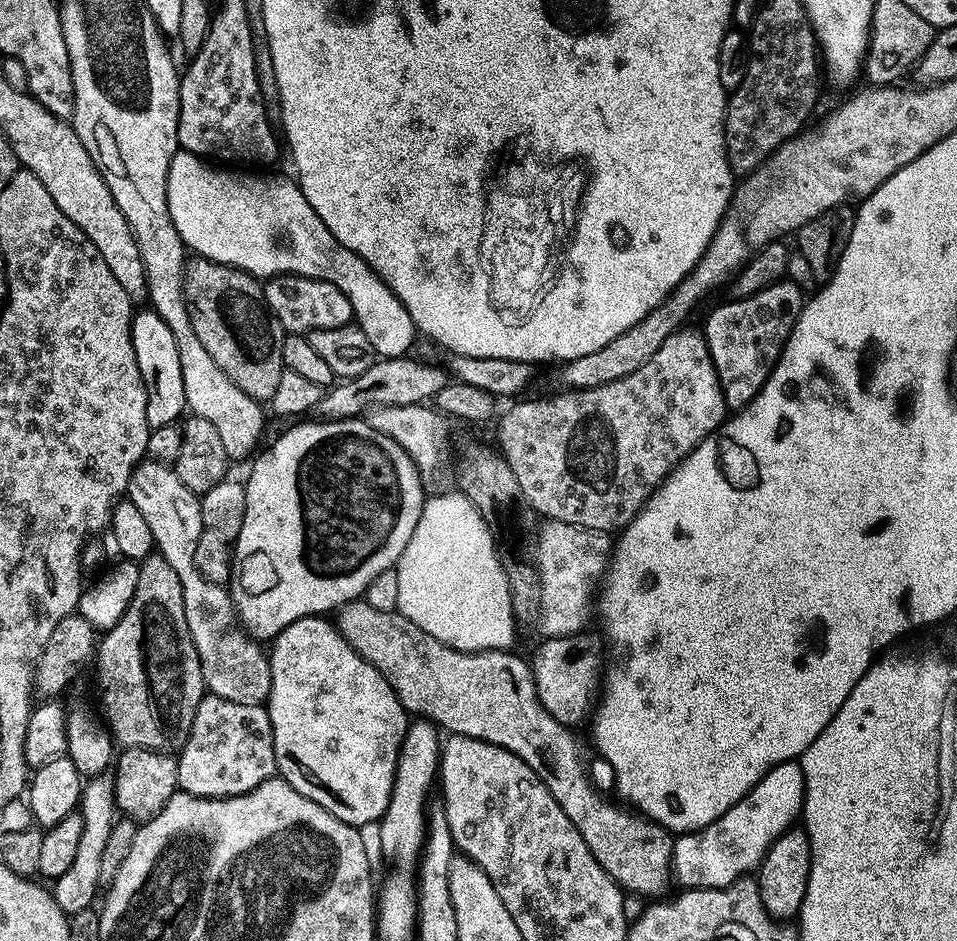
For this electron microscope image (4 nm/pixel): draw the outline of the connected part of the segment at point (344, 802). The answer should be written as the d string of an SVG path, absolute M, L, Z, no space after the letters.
M321 615L304 616L301 620L294 621L290 626L286 626L276 635L276 639L270 644L270 690L266 707L270 726L272 727L272 742L274 744L274 758L276 759L276 770L279 779L284 780L298 794L310 798L310 802L318 802L322 810L330 810L334 818L338 818L347 824L365 826L364 824L375 825L380 817L384 815L386 806L392 797L392 779L396 773L396 759L400 757L400 744L404 741L404 733L408 730L410 723L409 713L405 712L400 704L400 699L394 694L390 682L378 674L378 670L370 662L366 662L358 653L350 647L342 634L331 623L328 624Z

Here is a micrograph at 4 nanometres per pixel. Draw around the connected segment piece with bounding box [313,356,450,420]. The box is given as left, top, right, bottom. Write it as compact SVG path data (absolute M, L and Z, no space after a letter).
M385 357L373 361L362 375L343 381L340 386L331 387L313 408L317 419L348 420L364 414L364 410L381 406L398 406L425 403L450 382L447 371L432 366L430 362L418 362L413 357Z

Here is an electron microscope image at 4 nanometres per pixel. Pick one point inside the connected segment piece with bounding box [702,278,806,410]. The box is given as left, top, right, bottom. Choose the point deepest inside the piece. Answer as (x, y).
(745, 338)

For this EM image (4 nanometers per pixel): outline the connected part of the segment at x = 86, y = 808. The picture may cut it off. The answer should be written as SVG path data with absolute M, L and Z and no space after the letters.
M103 774L93 776L83 785L78 803L78 815L80 818L80 837L76 843L76 849L72 855L70 866L66 866L66 872L55 877L50 891L58 906L66 914L71 914L83 908L92 908L92 899L96 896L96 886L101 883L99 870L101 869L102 852L106 847L106 840L110 836L114 823L114 780L111 775Z

